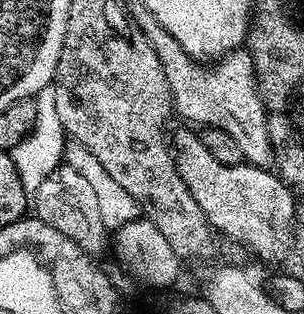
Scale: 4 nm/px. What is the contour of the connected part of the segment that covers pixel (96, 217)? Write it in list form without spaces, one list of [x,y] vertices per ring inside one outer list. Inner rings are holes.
[[[61,164],[41,181],[32,194],[32,214],[43,226],[51,226],[56,228],[56,232],[68,236],[68,240],[77,244],[84,254],[98,256],[105,246],[107,249],[108,228],[104,224],[104,216],[100,216],[100,204],[88,180],[84,180],[76,168]]]

